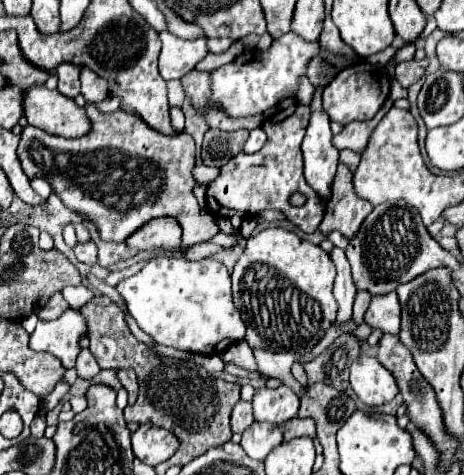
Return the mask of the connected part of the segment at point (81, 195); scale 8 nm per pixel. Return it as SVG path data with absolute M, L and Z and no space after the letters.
M96 105L84 107L90 119L92 129L78 139L64 139L50 135L38 127L24 127L22 139L18 145L18 157L24 173L34 177L44 177L52 183L54 193L66 203L66 207L78 211L82 217L96 223L100 237L104 241L122 243L134 231L138 231L144 223L156 217L174 217L182 225L182 245L192 247L202 241L210 241L218 231L218 223L214 217L202 217L196 197L192 195L192 187L196 185L192 177L194 169L194 139L188 133L182 135L162 135L154 133L148 125L142 125L138 117L132 113L122 113L122 109L106 115L96 109Z

